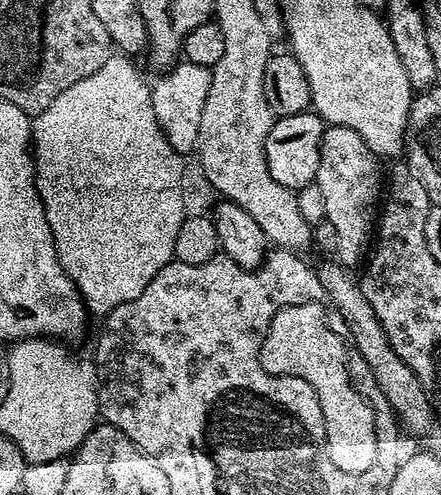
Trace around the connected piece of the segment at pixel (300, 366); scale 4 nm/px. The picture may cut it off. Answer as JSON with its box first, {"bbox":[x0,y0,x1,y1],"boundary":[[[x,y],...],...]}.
{"bbox":[261,301,376,473],"boundary":[[[321,301],[282,307],[270,320],[268,334],[261,344],[261,366],[270,376],[298,377],[312,386],[325,418],[327,458],[342,473],[364,473],[376,460],[375,418],[369,404],[350,384],[346,358],[347,345],[340,336],[327,328],[323,308],[324,304]]]}

